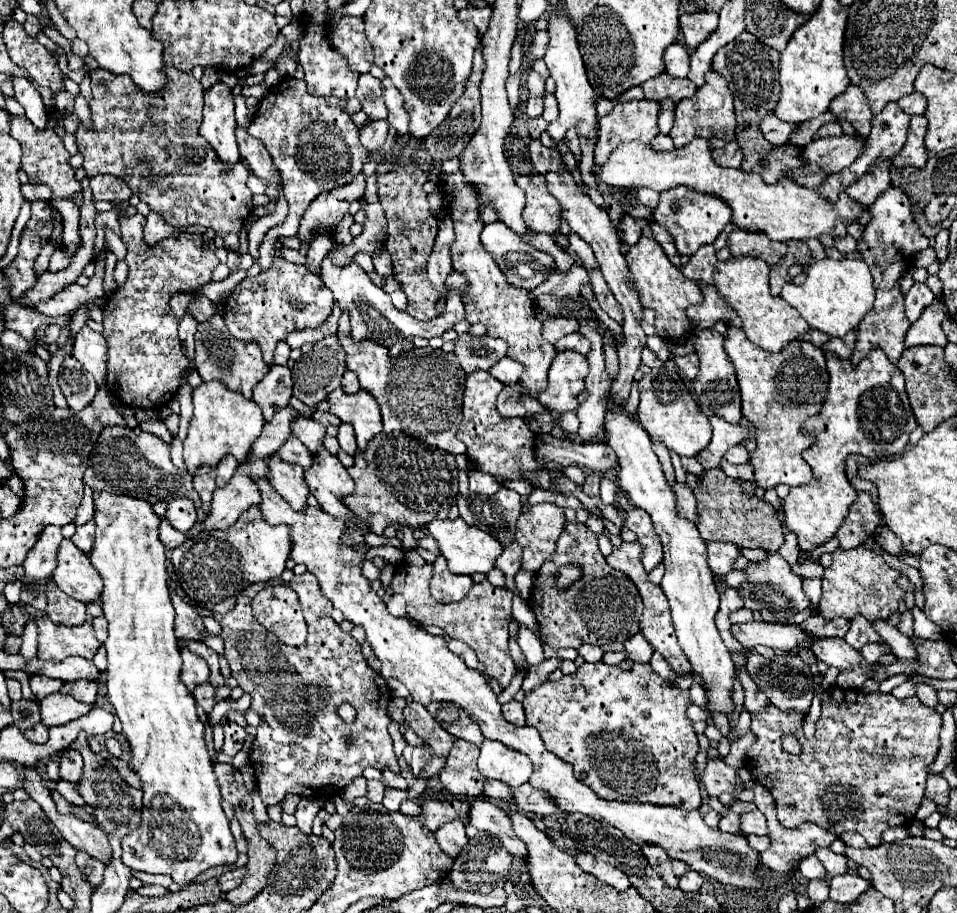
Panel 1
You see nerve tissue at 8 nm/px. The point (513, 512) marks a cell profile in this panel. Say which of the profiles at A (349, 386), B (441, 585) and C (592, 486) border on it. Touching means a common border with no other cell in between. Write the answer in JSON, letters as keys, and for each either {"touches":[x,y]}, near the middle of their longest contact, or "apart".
{"A":"apart","B":"apart","C":"apart"}

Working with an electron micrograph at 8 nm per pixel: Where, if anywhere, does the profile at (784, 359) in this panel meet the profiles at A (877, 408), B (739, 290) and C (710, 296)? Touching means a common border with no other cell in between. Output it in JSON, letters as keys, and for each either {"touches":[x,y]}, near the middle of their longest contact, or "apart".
{"A":{"touches":[808,432]},"B":{"touches":[762,347]},"C":{"touches":[735,327]}}

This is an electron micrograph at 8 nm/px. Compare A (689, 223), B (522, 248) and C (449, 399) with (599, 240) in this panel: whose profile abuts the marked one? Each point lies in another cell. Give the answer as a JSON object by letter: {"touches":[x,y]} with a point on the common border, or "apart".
{"A":"apart","B":"apart","C":"apart"}

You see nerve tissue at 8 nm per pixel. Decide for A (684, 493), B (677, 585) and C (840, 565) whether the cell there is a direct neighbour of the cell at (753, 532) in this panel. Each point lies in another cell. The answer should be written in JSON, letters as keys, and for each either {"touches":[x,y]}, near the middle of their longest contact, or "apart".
{"A":{"touches":[695,505]},"B":{"touches":[699,533]},"C":"apart"}

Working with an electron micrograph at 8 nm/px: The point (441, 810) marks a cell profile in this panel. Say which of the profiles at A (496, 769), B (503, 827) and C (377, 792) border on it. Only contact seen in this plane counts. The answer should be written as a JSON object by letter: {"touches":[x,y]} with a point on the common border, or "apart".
{"A":"apart","B":{"touches":[468,813]},"C":"apart"}

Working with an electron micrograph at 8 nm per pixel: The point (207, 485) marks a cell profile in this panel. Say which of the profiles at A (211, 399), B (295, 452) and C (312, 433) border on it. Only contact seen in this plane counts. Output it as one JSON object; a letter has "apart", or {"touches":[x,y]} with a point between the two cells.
{"A":{"touches":[203,466]},"B":"apart","C":"apart"}

